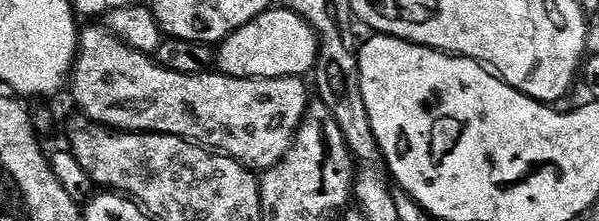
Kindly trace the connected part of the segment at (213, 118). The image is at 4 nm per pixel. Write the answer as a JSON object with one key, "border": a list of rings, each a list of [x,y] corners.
{"border":[[[101,24],[83,28],[78,35],[78,55],[68,78],[68,93],[82,108],[83,118],[115,131],[131,133],[167,133],[183,137],[211,151],[234,157],[251,171],[265,171],[278,165],[294,142],[306,109],[312,100],[307,82],[300,77],[276,79],[236,79],[211,71],[201,75],[180,75],[159,65],[151,54],[128,47]]]}

